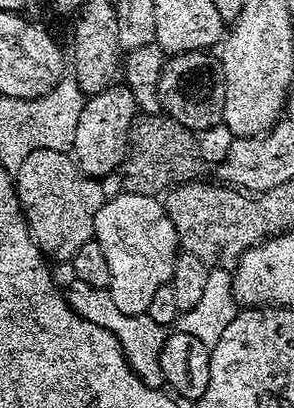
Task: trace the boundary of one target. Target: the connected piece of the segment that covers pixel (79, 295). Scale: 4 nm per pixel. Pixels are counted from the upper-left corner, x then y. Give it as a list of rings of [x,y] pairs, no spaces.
[[[74,277],[68,282],[68,286],[65,286],[65,297],[73,312],[77,312],[77,316],[81,316],[85,320],[113,332],[113,336],[119,341],[123,354],[127,357],[127,362],[134,374],[147,386],[152,388],[162,387],[164,380],[159,357],[161,356],[161,348],[165,337],[164,327],[158,326],[146,314],[121,312],[113,304],[107,290],[94,290],[89,288],[89,284],[85,284],[85,280],[77,280]]]

